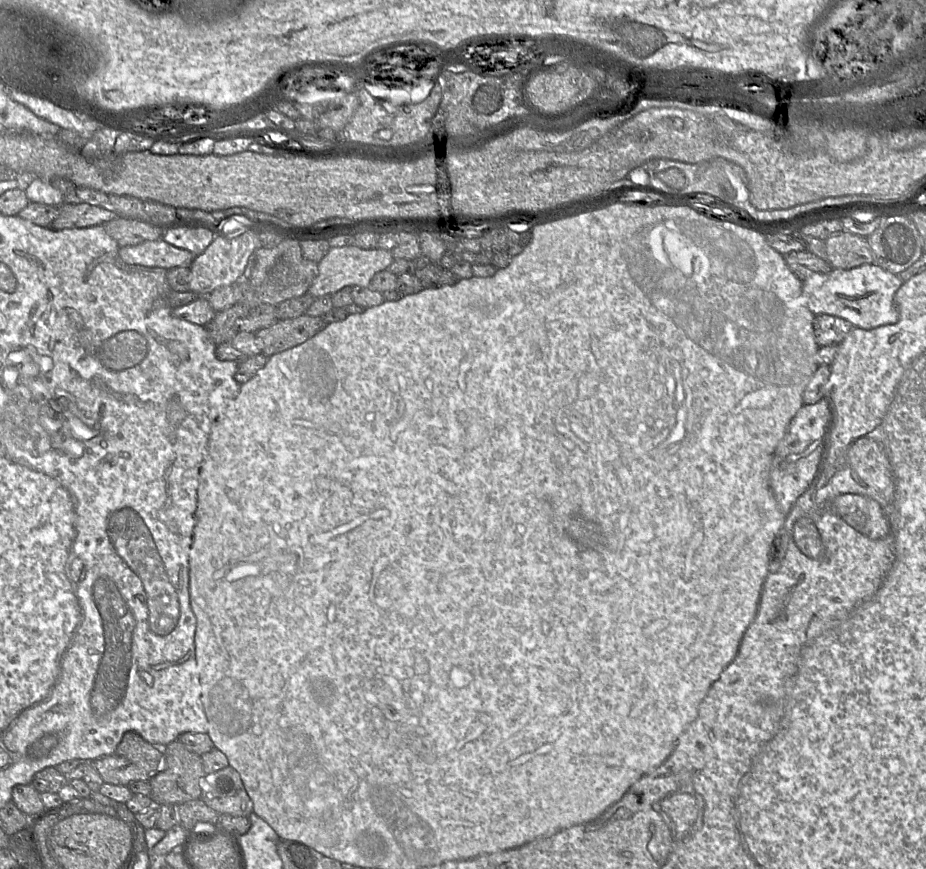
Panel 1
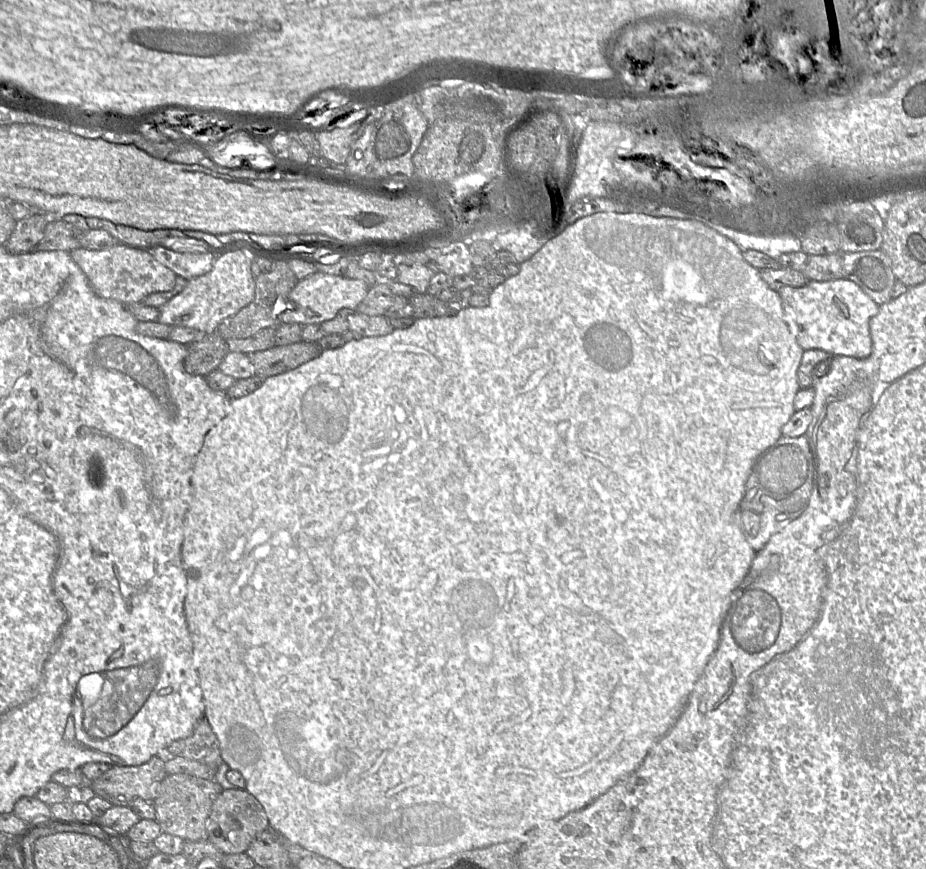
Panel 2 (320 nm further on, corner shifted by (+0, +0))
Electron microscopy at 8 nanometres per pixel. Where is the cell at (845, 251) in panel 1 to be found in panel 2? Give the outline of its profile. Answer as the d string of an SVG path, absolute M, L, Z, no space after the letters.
M796 251L783 254L776 260L778 261L778 265L780 267L787 267L802 272L806 276L808 281L830 281L843 278L841 253L852 253L852 252L837 252L827 255L807 255L803 251Z

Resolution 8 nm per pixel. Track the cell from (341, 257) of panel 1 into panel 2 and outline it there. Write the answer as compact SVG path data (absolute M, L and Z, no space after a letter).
M316 272L299 280L290 291L288 300L291 302L291 309L280 314L280 322L296 323L302 326L321 324L333 319L340 311L355 311L366 297L369 288L362 280Z

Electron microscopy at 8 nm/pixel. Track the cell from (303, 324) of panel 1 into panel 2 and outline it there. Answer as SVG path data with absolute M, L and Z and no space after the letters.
M301 340L293 344L254 352L249 354L249 357L255 367L255 375L269 378L313 361L322 353L322 346L316 341Z

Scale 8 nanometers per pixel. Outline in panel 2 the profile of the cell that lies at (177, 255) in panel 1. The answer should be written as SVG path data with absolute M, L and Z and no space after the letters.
M119 244L104 250L81 247L70 253L98 296L116 300L126 306L141 303L152 293L170 291L176 283L177 275L158 262L147 249Z

